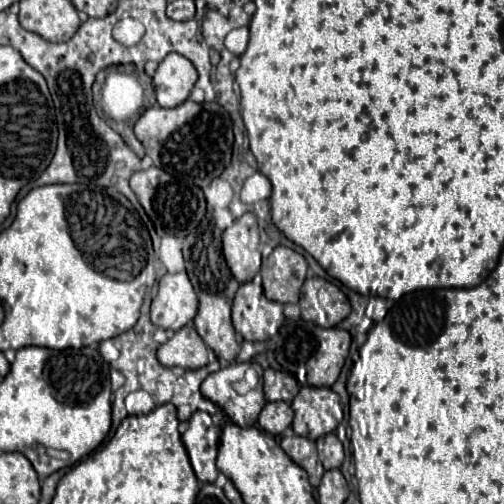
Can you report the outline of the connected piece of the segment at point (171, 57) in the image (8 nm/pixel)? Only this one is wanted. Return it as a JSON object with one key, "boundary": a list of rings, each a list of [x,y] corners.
{"boundary":[[[169,53],[157,67],[153,75],[153,87],[157,93],[157,103],[161,107],[175,107],[183,103],[197,81],[197,71],[179,53]]]}

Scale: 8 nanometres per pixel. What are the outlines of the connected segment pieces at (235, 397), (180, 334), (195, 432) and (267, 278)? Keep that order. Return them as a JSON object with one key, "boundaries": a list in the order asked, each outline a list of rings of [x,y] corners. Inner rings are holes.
{"boundaries":[[[[231,365],[227,369],[219,369],[217,373],[209,373],[207,379],[201,383],[201,393],[217,403],[233,423],[241,427],[251,427],[257,423],[257,417],[261,409],[265,407],[265,397],[263,397],[263,385],[259,385],[245,395],[239,395],[233,389],[233,381],[237,381],[237,373],[245,371],[243,365]]],[[[185,325],[175,335],[159,345],[157,359],[165,367],[183,367],[183,369],[199,369],[207,365],[207,345],[195,331],[195,327]]],[[[193,413],[189,419],[189,429],[183,433],[183,445],[197,479],[203,483],[213,483],[217,479],[217,441],[219,427],[213,425],[209,413]]],[[[275,247],[261,271],[265,297],[279,303],[297,303],[305,281],[307,261],[289,247]]]]}

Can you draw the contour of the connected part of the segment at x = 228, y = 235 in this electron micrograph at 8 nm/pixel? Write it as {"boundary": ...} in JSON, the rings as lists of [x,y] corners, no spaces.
{"boundary":[[[245,213],[223,231],[223,257],[239,283],[251,281],[259,273],[259,225],[253,213]]]}

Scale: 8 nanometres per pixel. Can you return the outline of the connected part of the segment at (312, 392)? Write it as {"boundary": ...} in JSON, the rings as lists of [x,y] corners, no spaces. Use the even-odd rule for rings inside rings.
{"boundary":[[[301,387],[291,407],[295,411],[293,431],[309,439],[335,431],[344,418],[339,395],[331,388]]]}

